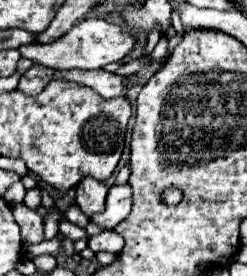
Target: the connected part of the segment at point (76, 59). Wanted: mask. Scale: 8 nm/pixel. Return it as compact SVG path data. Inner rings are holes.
M87 18L79 26L71 28L67 36L61 36L59 40L43 46L27 44L27 46L21 46L19 52L23 58L29 58L35 64L43 64L55 70L73 70L73 68L97 70L109 62L121 62L131 50L135 50L135 46L137 46L137 40L129 32L123 32L119 26L109 24L107 20L101 20L101 18Z

